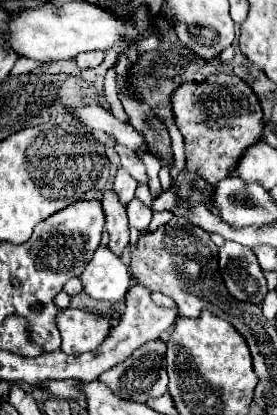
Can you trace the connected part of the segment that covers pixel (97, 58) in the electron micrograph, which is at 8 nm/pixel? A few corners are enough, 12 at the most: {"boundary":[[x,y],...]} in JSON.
{"boundary":[[84,52],[76,56],[78,68],[96,68],[104,52]]}

